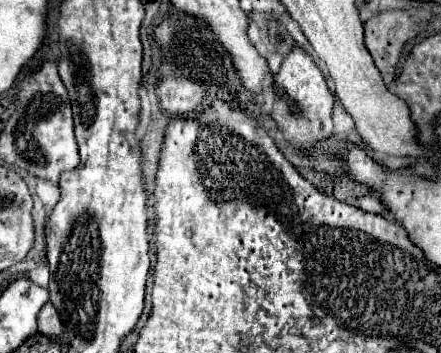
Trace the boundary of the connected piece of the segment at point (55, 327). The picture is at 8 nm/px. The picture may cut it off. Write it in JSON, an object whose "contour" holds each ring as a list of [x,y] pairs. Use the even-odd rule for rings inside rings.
{"contour":[[[47,302],[39,314],[39,332],[45,336],[57,336],[57,334],[61,334],[61,330],[63,330],[63,326],[57,316],[57,310],[53,308],[51,302]]]}

